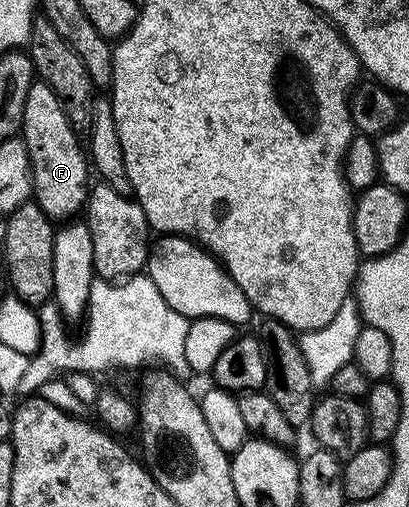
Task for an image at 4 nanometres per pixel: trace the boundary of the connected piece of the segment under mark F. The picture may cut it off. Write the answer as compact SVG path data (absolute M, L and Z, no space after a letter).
M35 81L32 89L28 89L20 137L26 142L30 158L33 202L38 203L40 209L44 209L44 213L54 221L66 221L77 216L74 214L85 208L92 171L83 144L82 147L78 144L79 132L68 121L60 105L60 97L56 97L47 83Z

